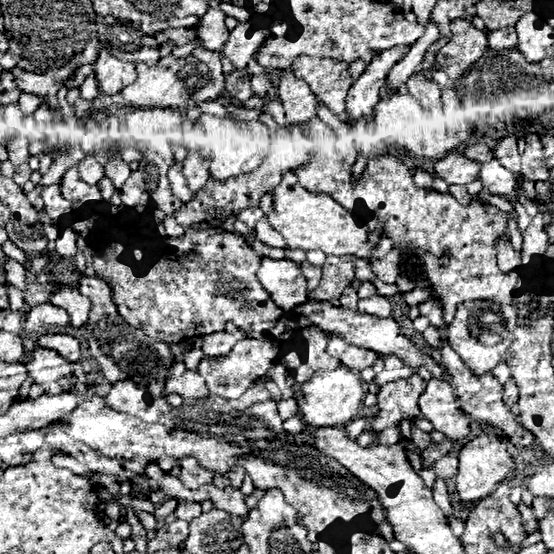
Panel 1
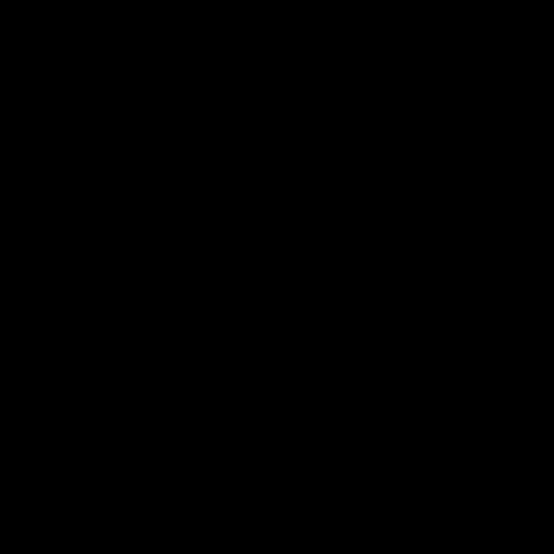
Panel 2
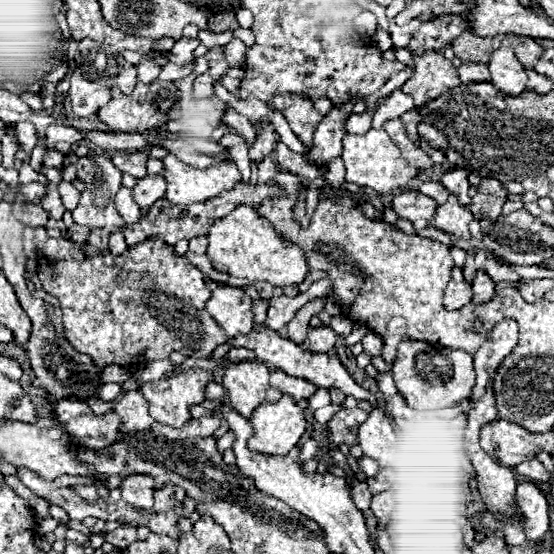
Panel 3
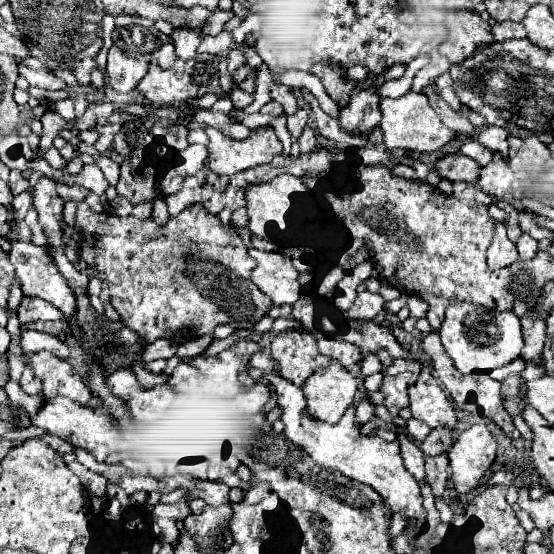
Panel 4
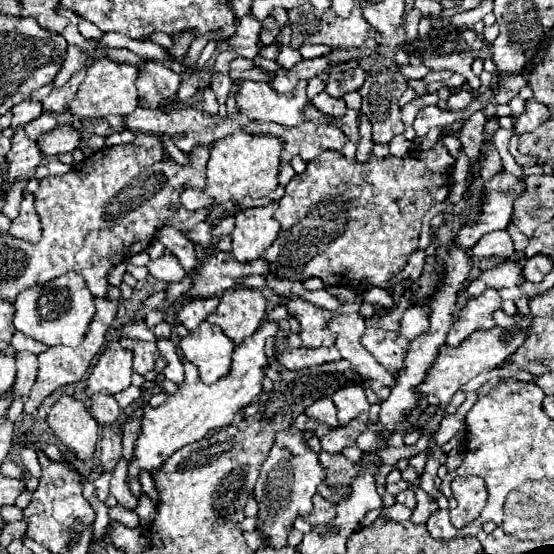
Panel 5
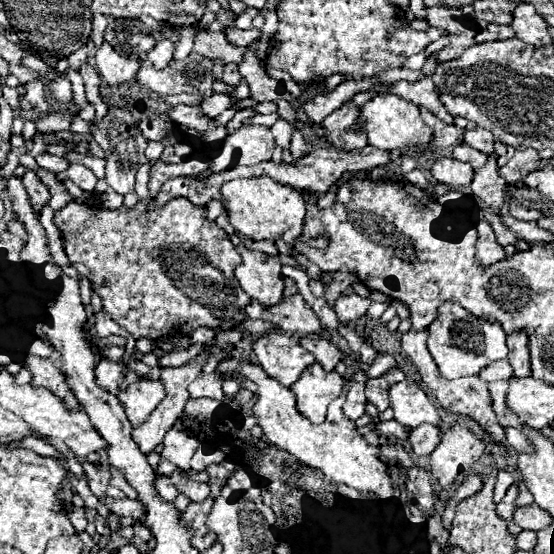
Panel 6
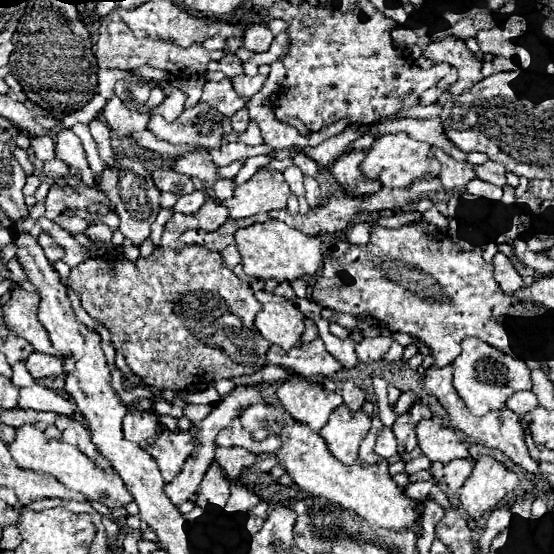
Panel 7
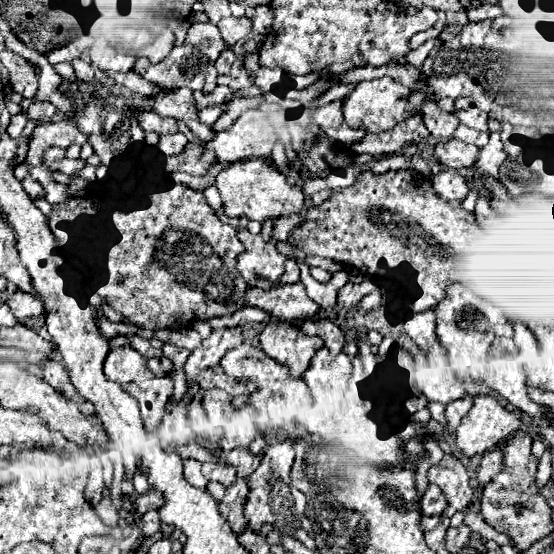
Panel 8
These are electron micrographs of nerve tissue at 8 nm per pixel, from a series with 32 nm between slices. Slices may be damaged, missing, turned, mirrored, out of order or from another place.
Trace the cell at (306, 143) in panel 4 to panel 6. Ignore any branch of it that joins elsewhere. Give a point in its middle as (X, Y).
(299, 147)

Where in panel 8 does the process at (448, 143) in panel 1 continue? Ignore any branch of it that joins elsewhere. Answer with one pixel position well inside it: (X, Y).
(375, 106)

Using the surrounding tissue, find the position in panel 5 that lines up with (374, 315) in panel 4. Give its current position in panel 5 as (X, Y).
(159, 280)

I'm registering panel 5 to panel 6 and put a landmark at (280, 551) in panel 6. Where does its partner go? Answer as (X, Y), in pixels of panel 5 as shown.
(254, 506)

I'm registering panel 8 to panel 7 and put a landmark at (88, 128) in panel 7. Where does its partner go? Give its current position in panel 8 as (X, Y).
(73, 69)

